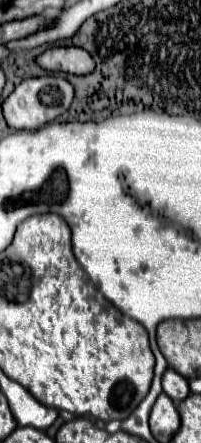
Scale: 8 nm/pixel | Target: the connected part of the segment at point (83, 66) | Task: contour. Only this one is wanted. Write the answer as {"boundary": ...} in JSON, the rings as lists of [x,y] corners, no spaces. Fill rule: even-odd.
{"boundary":[[[68,46],[68,48],[50,48],[38,56],[38,64],[50,72],[66,72],[86,76],[94,72],[94,60],[86,50]]]}

